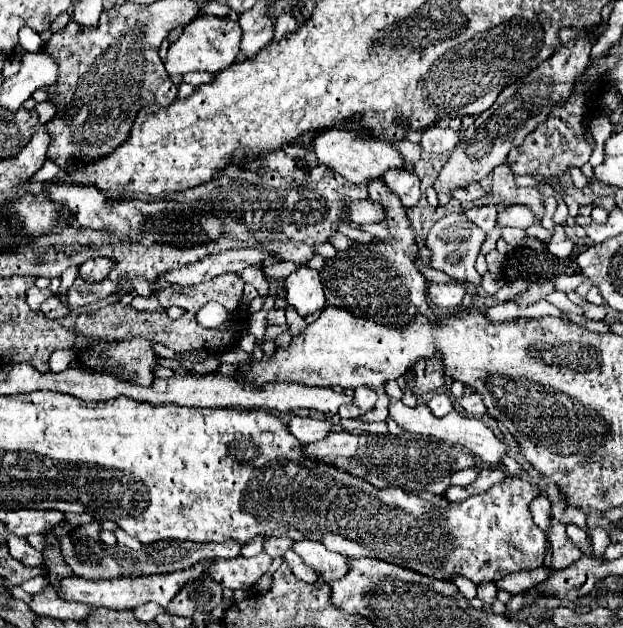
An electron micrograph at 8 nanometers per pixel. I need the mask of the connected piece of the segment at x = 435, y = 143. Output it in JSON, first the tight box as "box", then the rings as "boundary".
{"box":[422,126,460,154],"boundary":[[[430,126],[428,130],[422,132],[422,148],[430,154],[446,154],[452,152],[452,148],[458,144],[460,132],[452,128],[442,128],[442,126]]]}

